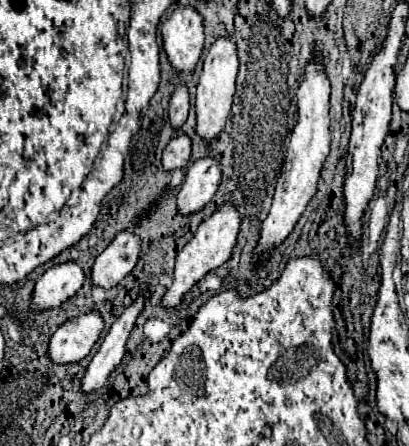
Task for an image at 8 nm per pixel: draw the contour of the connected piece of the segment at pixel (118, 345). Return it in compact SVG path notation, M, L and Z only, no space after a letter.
M139 297L131 307L127 307L123 311L123 315L113 323L113 327L109 329L105 341L101 343L99 351L93 355L83 379L81 379L81 393L89 395L95 393L99 389L105 387L109 375L113 373L113 369L121 363L123 355L125 355L125 343L127 337L135 325L137 315L143 309L143 297Z

